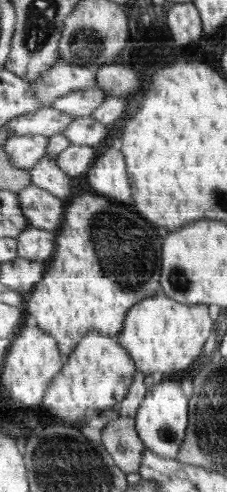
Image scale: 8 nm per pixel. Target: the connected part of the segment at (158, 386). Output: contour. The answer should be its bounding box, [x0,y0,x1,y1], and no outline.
[136,377,190,459]

